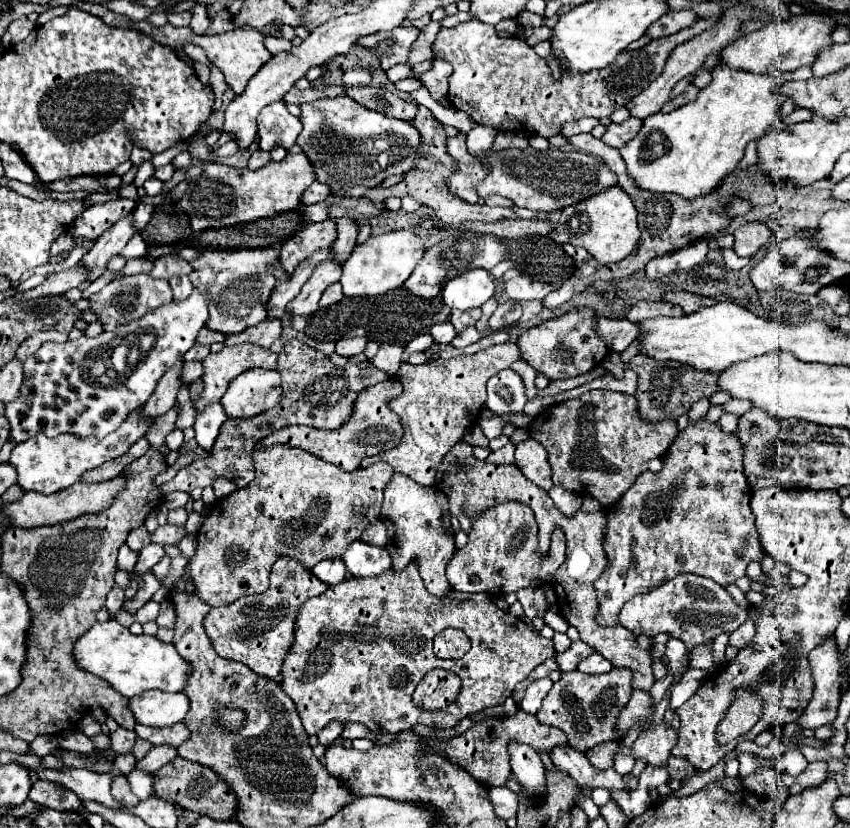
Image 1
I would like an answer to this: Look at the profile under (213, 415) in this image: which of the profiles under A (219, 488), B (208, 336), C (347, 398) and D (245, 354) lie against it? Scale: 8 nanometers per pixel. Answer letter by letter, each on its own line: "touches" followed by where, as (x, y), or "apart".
A: apart
B: apart
C: touches (217, 436)
D: touches (206, 407)

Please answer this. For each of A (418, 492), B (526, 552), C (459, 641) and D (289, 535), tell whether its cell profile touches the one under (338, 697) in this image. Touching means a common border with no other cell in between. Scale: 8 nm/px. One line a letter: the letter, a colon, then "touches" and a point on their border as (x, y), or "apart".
A: touches (421, 578)
B: touches (470, 593)
C: touches (450, 658)
D: apart

